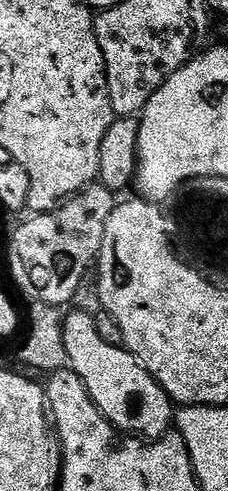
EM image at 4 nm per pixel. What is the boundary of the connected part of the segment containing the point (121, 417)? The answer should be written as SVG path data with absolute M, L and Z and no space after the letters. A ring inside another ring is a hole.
M76 309L64 317L64 342L68 365L82 379L90 399L111 425L130 437L147 442L164 437L174 425L174 402L165 389L142 367L127 349L111 345L98 335L96 318Z

